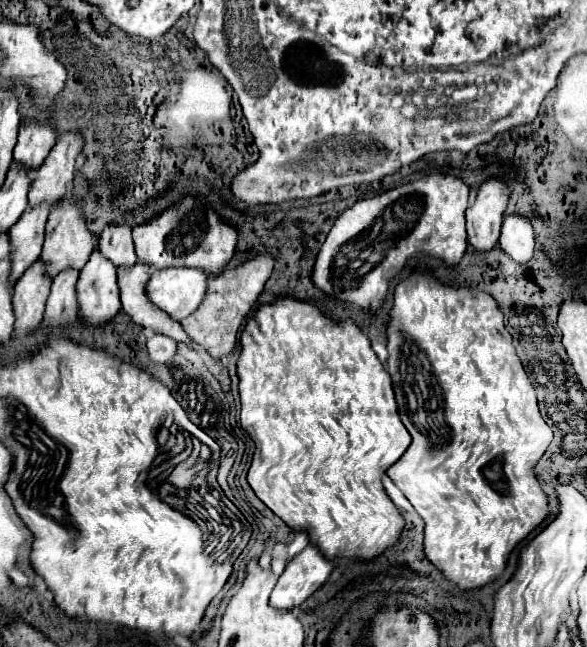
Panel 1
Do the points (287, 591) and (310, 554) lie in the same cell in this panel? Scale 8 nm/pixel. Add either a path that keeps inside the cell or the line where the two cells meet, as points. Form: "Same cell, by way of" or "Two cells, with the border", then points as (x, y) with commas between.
Same cell, by way of (288, 591), (297, 566)

